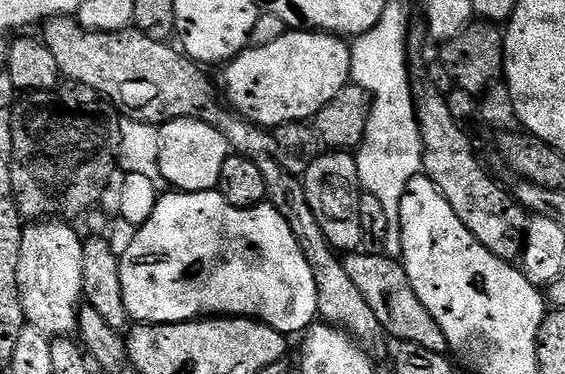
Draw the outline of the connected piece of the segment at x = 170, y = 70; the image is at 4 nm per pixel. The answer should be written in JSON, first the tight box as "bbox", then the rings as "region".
{"bbox":[43,16,386,350],"region":[[[72,16],[51,17],[43,28],[44,45],[58,61],[61,77],[73,84],[90,86],[90,90],[103,96],[127,119],[157,126],[174,119],[196,119],[216,127],[235,155],[250,158],[250,162],[262,170],[262,178],[266,178],[267,203],[276,208],[282,218],[286,218],[306,262],[310,262],[314,286],[318,290],[316,311],[319,319],[325,324],[344,329],[368,350],[373,350],[386,340],[384,327],[378,318],[374,318],[374,310],[366,306],[366,298],[362,298],[358,286],[354,286],[350,274],[346,274],[343,259],[330,246],[326,234],[322,234],[322,226],[318,226],[318,218],[314,218],[314,210],[310,210],[310,202],[306,202],[301,177],[291,176],[277,162],[269,129],[251,124],[247,118],[225,106],[218,95],[217,85],[216,88],[212,85],[211,78],[204,73],[207,71],[198,66],[197,61],[189,60],[183,51],[176,49],[175,52],[171,43],[146,38],[146,34],[135,30],[91,32]]]}

